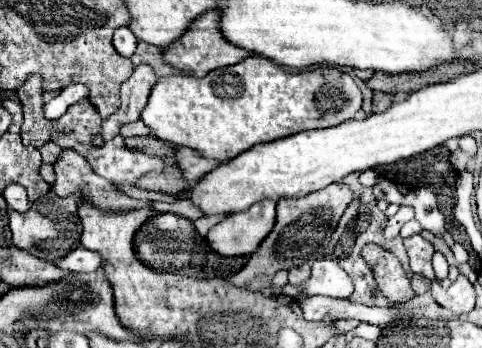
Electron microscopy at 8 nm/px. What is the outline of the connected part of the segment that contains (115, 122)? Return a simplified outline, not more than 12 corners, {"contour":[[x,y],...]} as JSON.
{"contour":[[150,66],[134,68],[120,88],[122,106],[102,120],[102,138],[112,140],[140,112],[156,84]]}

